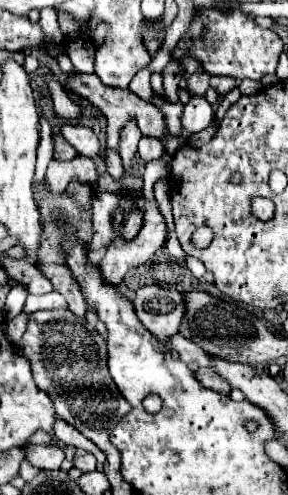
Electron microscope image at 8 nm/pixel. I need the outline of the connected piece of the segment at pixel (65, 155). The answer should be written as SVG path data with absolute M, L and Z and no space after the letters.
M54 135L54 145L56 145L56 151L54 151L54 159L74 159L76 157L76 149L64 139L64 137L58 137Z

